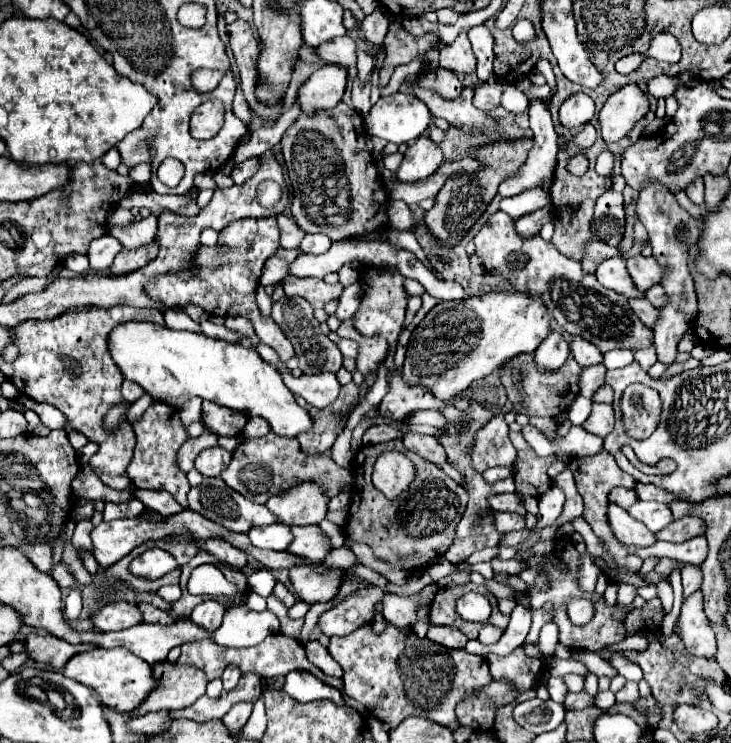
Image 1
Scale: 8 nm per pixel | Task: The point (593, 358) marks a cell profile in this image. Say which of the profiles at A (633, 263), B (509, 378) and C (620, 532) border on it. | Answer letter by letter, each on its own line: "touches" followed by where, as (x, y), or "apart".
A: apart
B: touches (576, 360)
C: apart

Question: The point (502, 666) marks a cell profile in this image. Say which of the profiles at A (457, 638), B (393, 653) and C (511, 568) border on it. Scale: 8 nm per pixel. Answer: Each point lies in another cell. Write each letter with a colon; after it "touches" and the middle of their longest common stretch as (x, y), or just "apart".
A: apart
B: touches (488, 668)
C: apart

